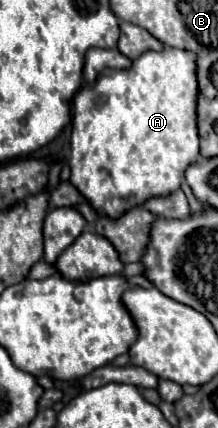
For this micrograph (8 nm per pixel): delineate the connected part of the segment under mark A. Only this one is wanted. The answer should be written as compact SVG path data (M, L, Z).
M174 47L162 51L146 51L132 61L128 71L104 71L92 87L82 87L74 99L72 119L72 151L70 151L70 181L92 203L94 209L106 215L120 215L130 207L142 205L154 195L168 195L180 189L182 175L188 163L200 157L198 135L198 77L196 53Z

